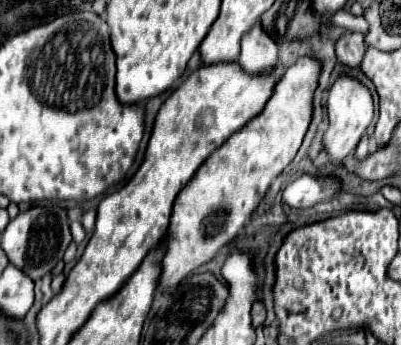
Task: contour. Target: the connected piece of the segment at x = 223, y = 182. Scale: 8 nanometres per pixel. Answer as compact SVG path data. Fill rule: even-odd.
M299 58L293 66L289 66L277 80L273 94L267 100L263 112L259 112L255 118L251 118L251 122L247 122L245 128L237 130L221 148L217 148L205 160L205 164L201 164L201 168L195 172L193 180L179 192L179 196L175 198L175 204L173 204L169 228L167 228L165 236L161 238L165 252L161 258L161 274L159 274L159 282L157 282L159 290L175 290L187 274L191 274L201 264L209 262L219 252L219 248L229 244L245 228L245 222L251 218L255 208L265 198L271 180L277 178L283 172L283 168L295 158L295 154L303 142L303 136L311 122L313 92L317 88L317 76L319 76L317 60Z

